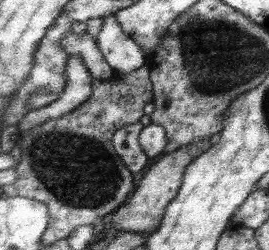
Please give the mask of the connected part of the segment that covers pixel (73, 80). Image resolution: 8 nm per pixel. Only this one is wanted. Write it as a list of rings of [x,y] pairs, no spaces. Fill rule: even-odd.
[[[70,57],[67,62],[67,87],[57,101],[45,109],[31,110],[19,125],[22,134],[31,132],[33,128],[54,120],[61,120],[69,115],[94,94],[94,76],[85,65],[83,57]]]

